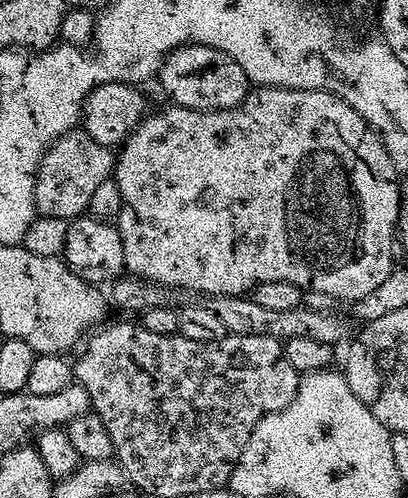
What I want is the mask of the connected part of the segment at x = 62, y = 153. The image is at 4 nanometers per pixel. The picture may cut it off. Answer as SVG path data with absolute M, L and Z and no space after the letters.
M72 130L54 140L41 158L35 175L36 213L49 218L65 218L69 222L84 215L97 186L112 179L115 158L112 149L101 146L101 142L93 142L93 138L82 130Z

